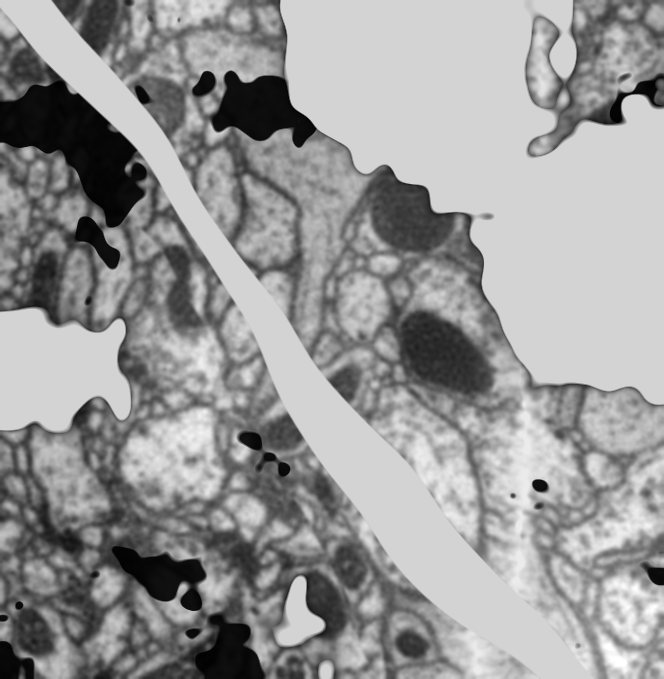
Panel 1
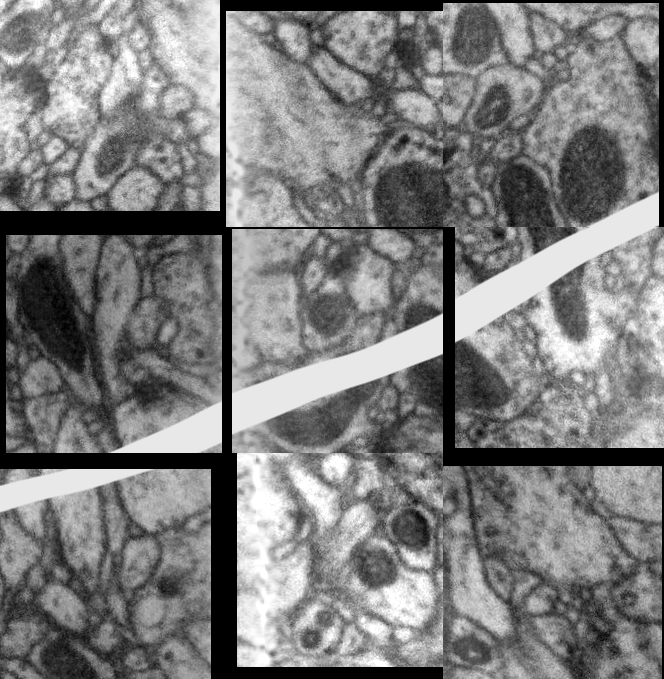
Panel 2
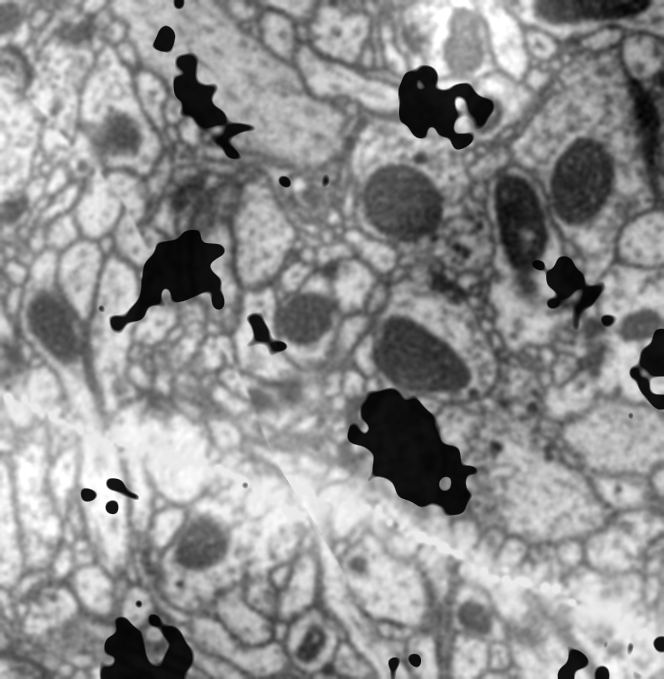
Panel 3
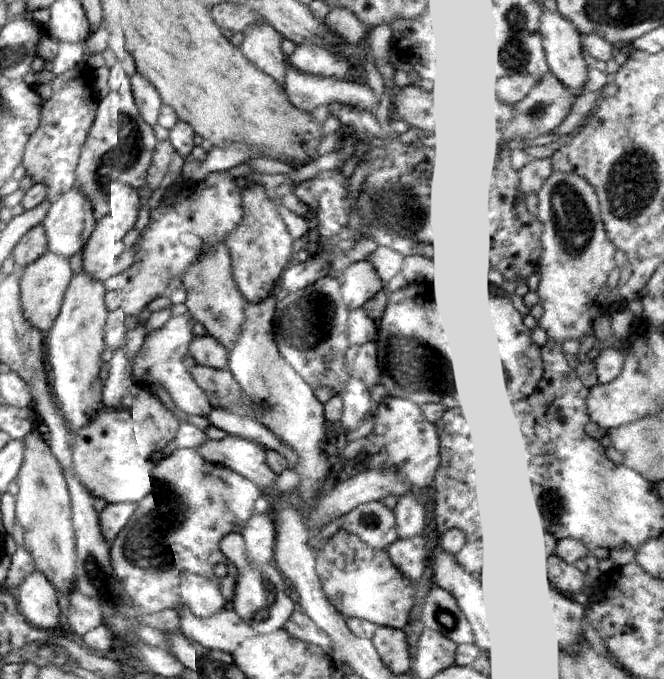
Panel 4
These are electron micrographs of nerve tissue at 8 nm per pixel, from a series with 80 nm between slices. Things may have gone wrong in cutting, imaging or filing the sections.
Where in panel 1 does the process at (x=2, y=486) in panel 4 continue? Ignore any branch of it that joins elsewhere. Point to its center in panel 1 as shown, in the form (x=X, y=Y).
(x=10, y=530)

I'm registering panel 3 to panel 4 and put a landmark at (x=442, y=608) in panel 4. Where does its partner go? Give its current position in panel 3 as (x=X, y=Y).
(x=478, y=609)

